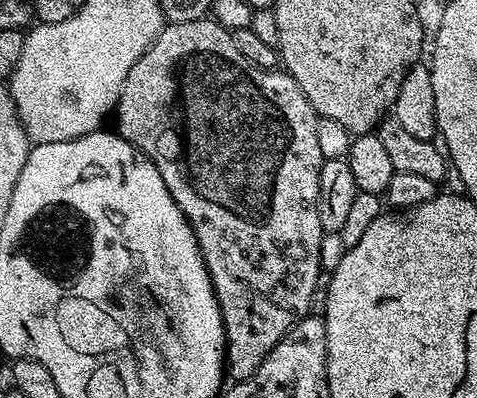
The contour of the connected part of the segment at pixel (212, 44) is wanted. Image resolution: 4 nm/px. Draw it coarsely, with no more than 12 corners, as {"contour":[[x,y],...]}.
{"contour":[[208,16],[130,68],[115,133],[196,233],[226,374],[322,277],[316,109]]}

